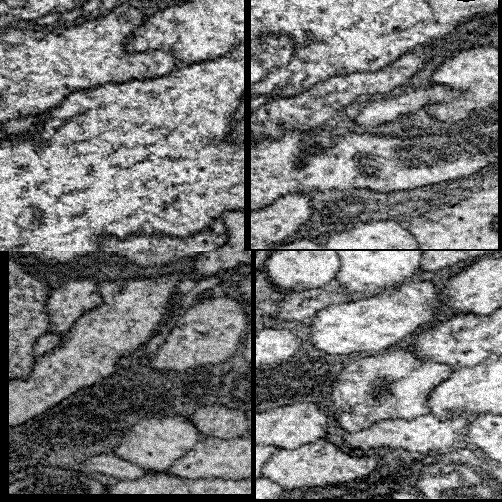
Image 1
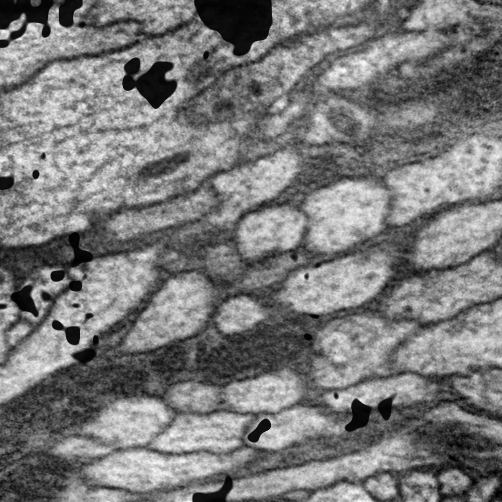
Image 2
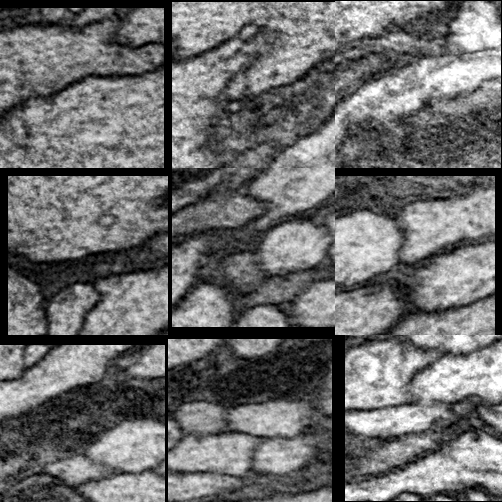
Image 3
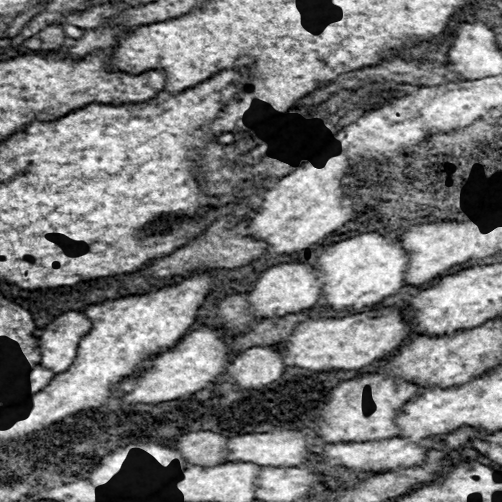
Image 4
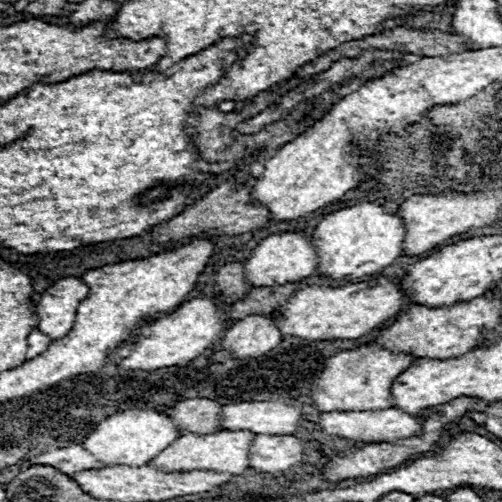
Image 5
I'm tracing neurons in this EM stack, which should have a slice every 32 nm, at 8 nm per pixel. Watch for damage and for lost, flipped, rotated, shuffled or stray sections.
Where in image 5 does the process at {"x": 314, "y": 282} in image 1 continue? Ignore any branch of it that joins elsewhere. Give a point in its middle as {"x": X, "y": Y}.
{"x": 282, "y": 259}

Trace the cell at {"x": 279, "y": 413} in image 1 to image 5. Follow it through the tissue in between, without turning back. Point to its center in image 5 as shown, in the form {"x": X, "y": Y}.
{"x": 261, "y": 419}

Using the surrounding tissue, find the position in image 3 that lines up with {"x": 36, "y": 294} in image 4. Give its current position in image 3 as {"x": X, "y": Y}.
{"x": 42, "y": 266}

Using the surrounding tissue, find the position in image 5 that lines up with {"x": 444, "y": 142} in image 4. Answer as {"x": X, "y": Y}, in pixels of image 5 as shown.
{"x": 446, "y": 112}

